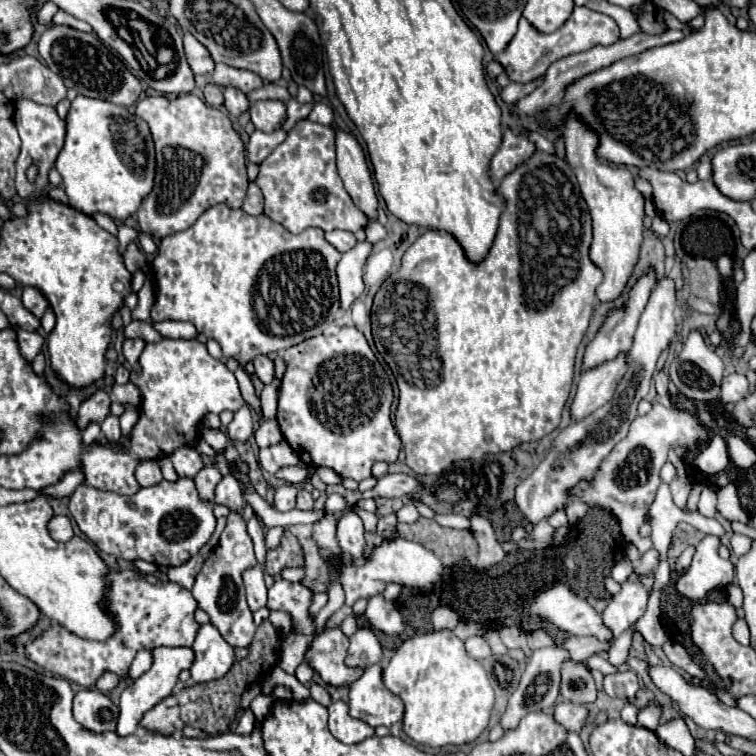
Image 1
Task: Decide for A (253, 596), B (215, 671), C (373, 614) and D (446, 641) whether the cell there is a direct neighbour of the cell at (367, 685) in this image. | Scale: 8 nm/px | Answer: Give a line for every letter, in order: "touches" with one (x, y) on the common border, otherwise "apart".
A: apart
B: apart
C: apart
D: touches (393, 693)

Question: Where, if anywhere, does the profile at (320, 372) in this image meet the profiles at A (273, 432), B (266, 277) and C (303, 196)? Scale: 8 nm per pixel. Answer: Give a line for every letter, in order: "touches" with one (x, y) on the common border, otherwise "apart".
A: touches (280, 429)
B: touches (299, 343)
C: apart

